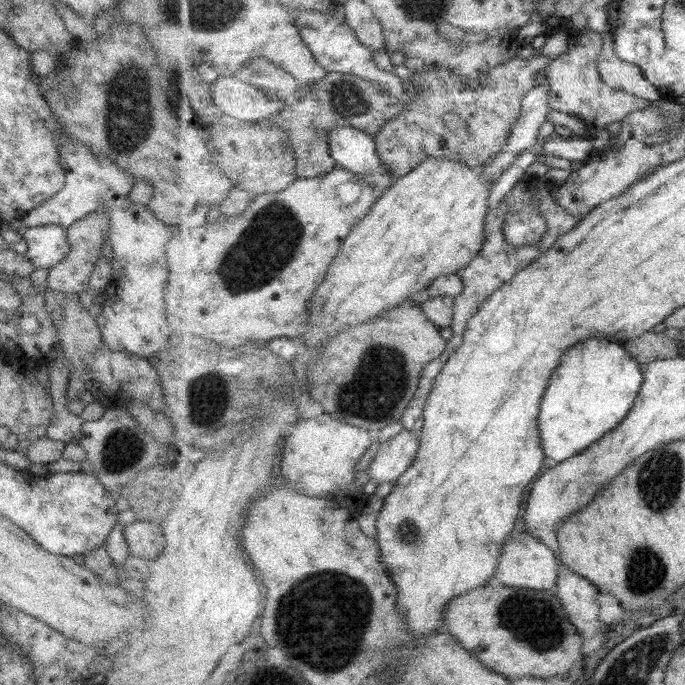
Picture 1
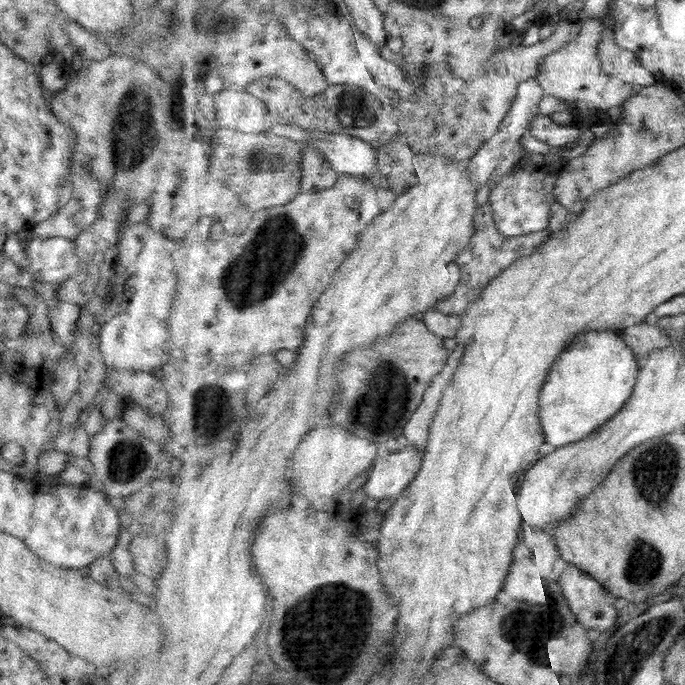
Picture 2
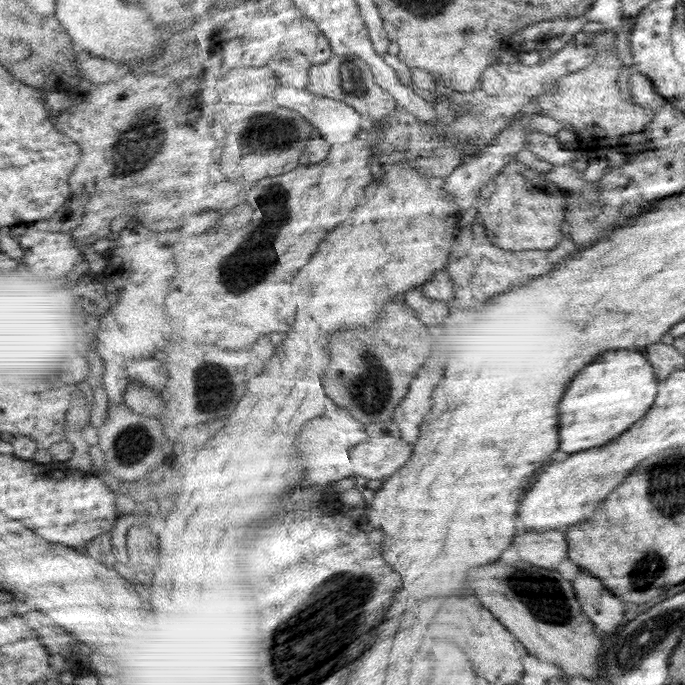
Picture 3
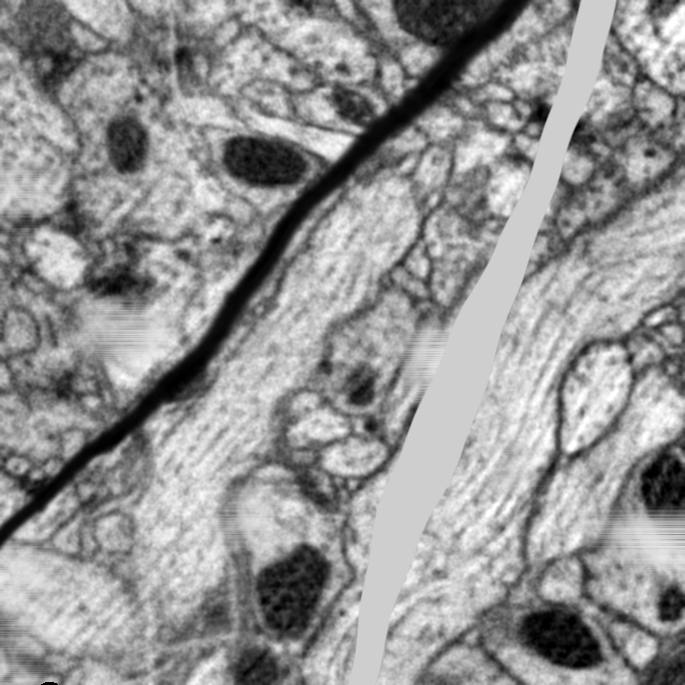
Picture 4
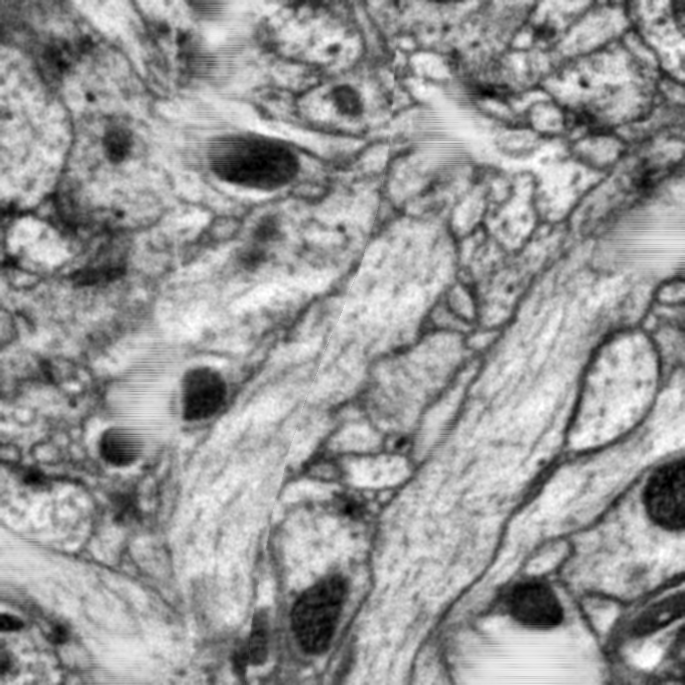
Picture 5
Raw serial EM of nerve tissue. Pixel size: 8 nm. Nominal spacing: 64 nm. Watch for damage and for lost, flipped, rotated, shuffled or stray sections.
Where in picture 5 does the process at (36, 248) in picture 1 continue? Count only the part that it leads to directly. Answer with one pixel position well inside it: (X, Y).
(35, 244)

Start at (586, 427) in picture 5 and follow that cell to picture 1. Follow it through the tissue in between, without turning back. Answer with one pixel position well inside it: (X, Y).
(595, 390)

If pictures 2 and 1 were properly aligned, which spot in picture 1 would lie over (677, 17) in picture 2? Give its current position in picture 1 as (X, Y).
(681, 30)

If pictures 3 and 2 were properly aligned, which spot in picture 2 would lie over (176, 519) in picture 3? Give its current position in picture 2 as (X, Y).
(182, 526)

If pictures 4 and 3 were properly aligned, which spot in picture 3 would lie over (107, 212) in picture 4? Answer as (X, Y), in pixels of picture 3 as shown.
(102, 213)

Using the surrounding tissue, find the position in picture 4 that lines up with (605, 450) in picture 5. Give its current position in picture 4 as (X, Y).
(592, 453)

